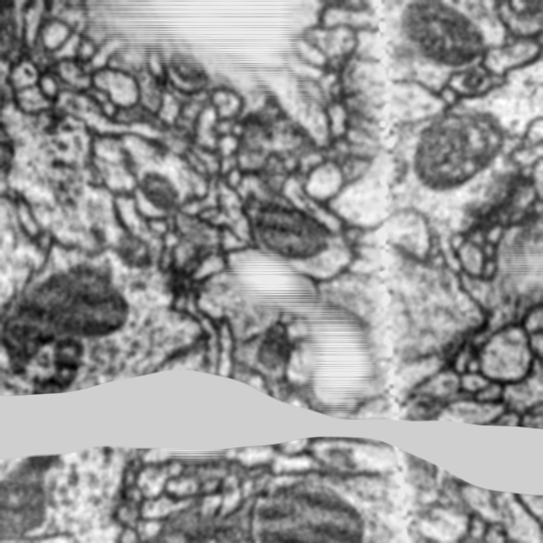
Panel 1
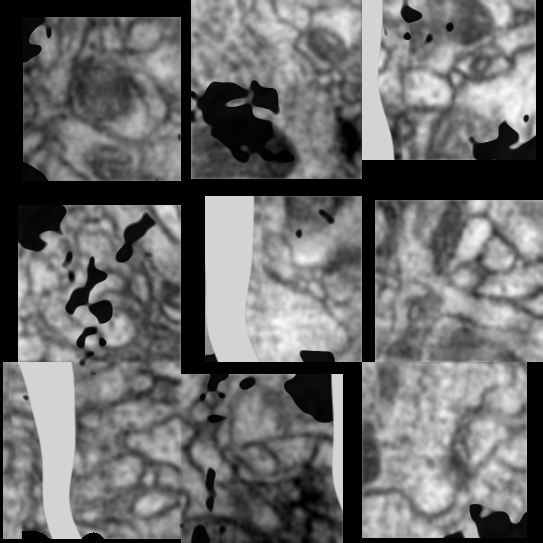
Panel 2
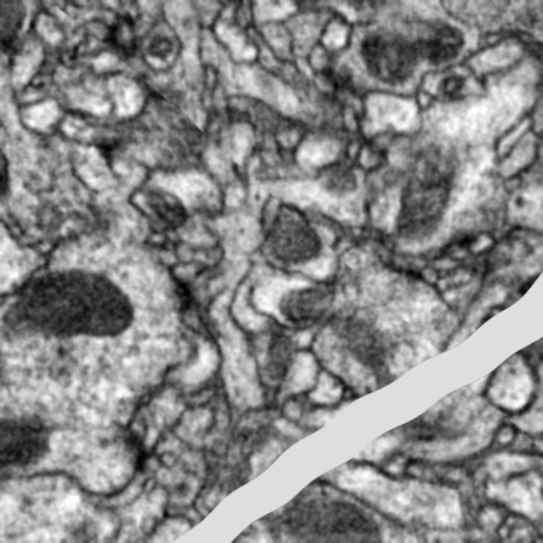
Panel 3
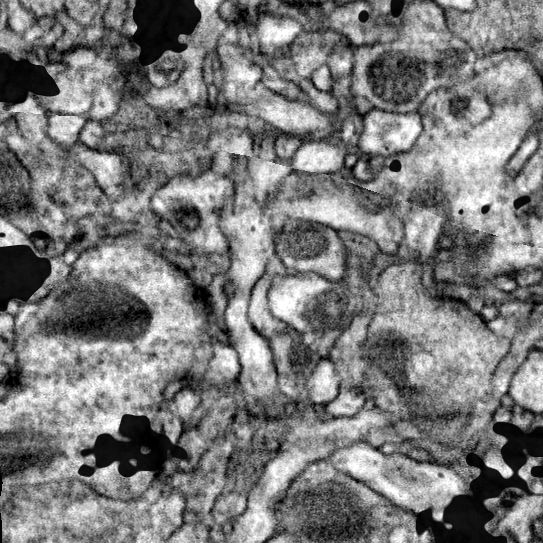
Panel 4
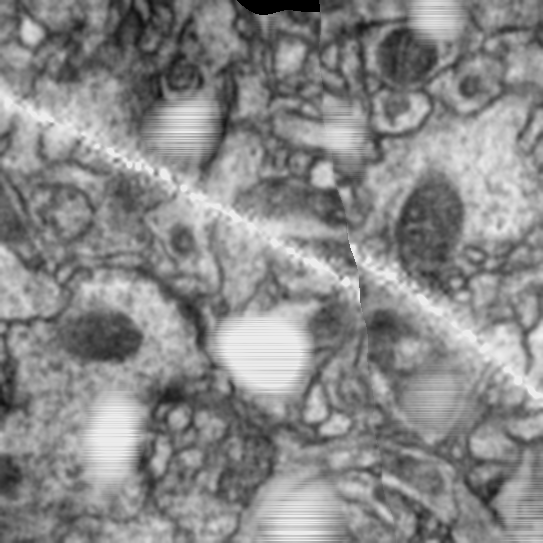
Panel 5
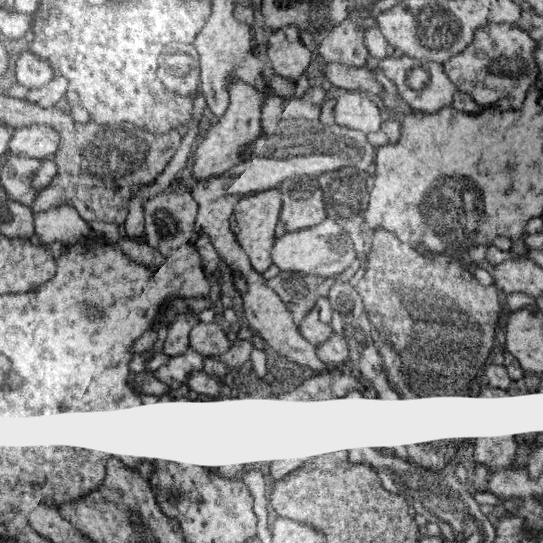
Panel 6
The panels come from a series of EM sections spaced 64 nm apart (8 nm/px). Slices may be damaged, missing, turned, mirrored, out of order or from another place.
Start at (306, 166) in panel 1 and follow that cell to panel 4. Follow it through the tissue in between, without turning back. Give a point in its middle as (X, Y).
(286, 146)

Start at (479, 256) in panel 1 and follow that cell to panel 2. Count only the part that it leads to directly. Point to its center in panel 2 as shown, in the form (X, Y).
(341, 292)

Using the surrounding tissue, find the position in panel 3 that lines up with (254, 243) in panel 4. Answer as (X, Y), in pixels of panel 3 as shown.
(243, 245)

